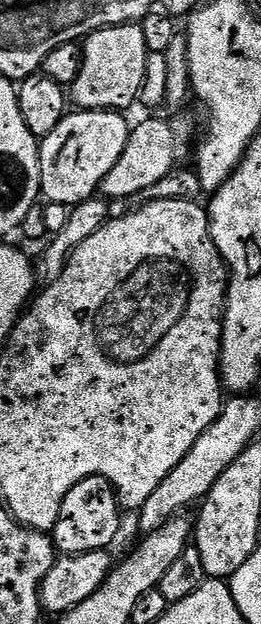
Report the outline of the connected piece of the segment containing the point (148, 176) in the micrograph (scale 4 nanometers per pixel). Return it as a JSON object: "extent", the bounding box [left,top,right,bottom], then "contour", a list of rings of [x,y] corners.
{"extent":[99,117,193,200],"contour":[[[173,117],[169,119],[145,119],[141,124],[134,126],[129,132],[129,140],[123,149],[123,157],[119,157],[119,161],[115,161],[115,165],[111,169],[111,173],[107,173],[107,177],[103,177],[99,191],[106,200],[113,199],[129,199],[132,195],[137,195],[140,191],[149,191],[152,187],[157,187],[185,158],[190,158],[191,144],[193,139],[193,127],[185,119],[177,119],[181,117]]]}

